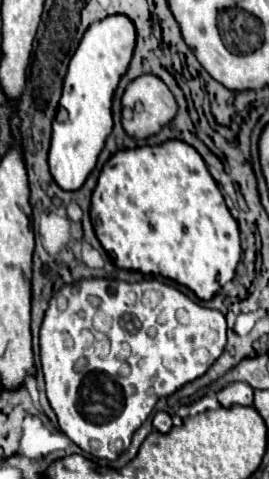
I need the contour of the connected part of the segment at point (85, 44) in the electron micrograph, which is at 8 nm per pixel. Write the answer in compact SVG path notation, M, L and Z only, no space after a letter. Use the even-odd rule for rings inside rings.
M108 16L94 22L80 40L70 58L64 76L60 106L68 110L68 120L52 126L48 152L50 174L62 190L78 190L94 168L98 154L112 132L112 94L120 82L120 74L128 68L136 44L136 30L124 16Z

